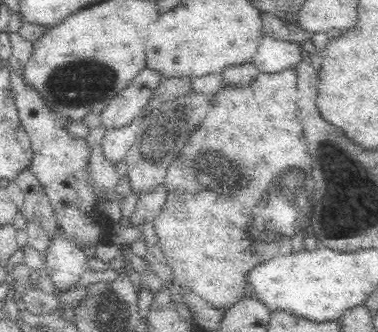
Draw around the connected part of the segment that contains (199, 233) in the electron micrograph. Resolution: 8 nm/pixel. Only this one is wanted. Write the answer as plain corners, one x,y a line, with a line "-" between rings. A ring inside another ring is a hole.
284,69
273,73
262,73
257,80
244,87
228,87
224,91
220,90
218,94
222,94
222,104
216,104
216,108
212,108
208,112
208,118
200,124
198,132
190,136
188,144
183,148
180,156
168,168
164,183
168,185
170,194
168,200
162,207
162,212
153,220
156,235
158,236
158,246
163,250
165,256
164,261
171,267
173,271
174,283
177,284
177,290
181,289
186,295
201,296
212,308
216,308
224,314
232,305
241,298
246,297
248,288
252,288
250,282
250,272
264,264
266,260
272,260
284,254
292,254
296,250
304,249
304,226
308,216
312,214
312,168
310,168
310,152
308,146
304,142
304,134
302,134
302,124
298,122
294,110
296,108
296,100
299,97
299,89
297,88
297,71
295,69
-
262,200
270,200
270,204
286,204
286,208
262,208
-
216,202
222,202
222,210
216,208

